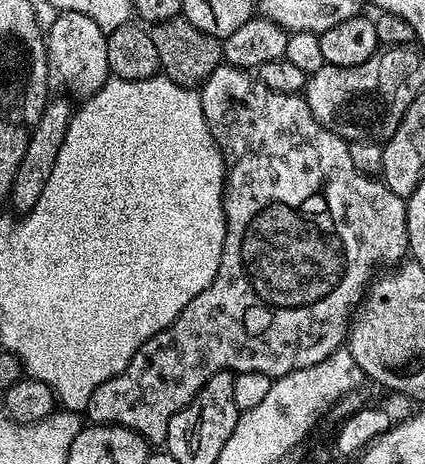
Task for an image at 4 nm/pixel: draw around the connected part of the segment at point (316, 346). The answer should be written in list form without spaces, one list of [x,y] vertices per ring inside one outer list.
[[[224,62],[213,70],[209,79],[203,81],[199,97],[205,114],[205,122],[223,156],[223,166],[227,170],[223,193],[227,233],[221,254],[221,266],[210,286],[201,294],[197,294],[197,298],[193,298],[189,302],[189,306],[185,306],[181,310],[181,314],[168,328],[161,330],[156,336],[144,342],[137,350],[137,354],[133,354],[129,366],[125,366],[125,370],[121,370],[121,374],[109,378],[109,382],[101,382],[101,386],[97,386],[97,390],[93,390],[85,413],[86,419],[91,424],[116,424],[122,428],[128,428],[138,432],[151,446],[159,446],[166,441],[167,427],[173,414],[177,414],[183,409],[197,394],[197,390],[201,390],[201,386],[205,386],[205,382],[213,374],[221,371],[232,374],[260,372],[261,375],[267,376],[266,378],[278,378],[293,370],[313,366],[317,362],[329,358],[329,354],[344,347],[355,310],[363,303],[368,287],[376,275],[375,263],[387,264],[383,266],[395,266],[409,252],[406,199],[393,194],[393,190],[384,186],[382,179],[357,170],[357,166],[353,166],[351,144],[337,134],[330,132],[328,128],[323,128],[321,122],[317,122],[317,118],[313,118],[313,110],[309,110],[306,99],[302,95],[277,94],[273,90],[269,90],[269,86],[262,84],[258,75],[252,74],[246,68],[234,68],[232,64]]]

